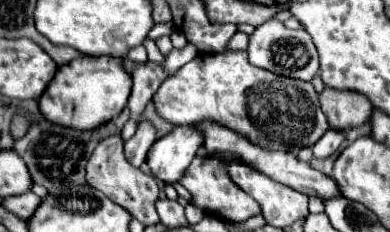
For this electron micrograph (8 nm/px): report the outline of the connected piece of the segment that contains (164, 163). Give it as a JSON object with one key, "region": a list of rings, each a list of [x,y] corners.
{"region":[[[177,126],[167,136],[155,140],[153,148],[147,154],[147,164],[151,168],[151,174],[157,180],[163,180],[167,184],[177,182],[185,168],[195,158],[197,150],[201,146],[201,134],[197,128],[185,128]]]}

